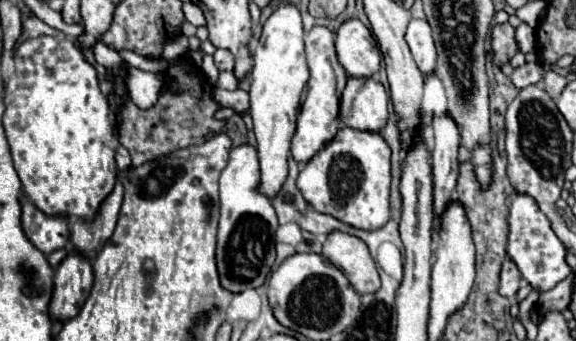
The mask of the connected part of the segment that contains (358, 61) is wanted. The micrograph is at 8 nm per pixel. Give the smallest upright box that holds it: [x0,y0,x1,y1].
[335,19,379,79]

